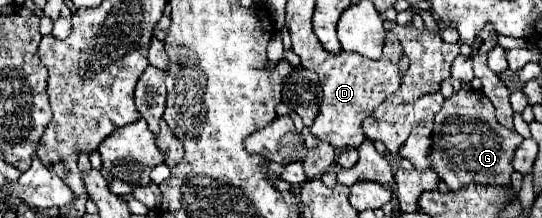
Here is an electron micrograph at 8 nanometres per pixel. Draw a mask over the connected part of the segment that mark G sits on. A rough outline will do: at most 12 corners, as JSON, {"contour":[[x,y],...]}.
{"contour":[[483,92],[435,116],[431,162],[457,192],[509,186],[523,138]]}

